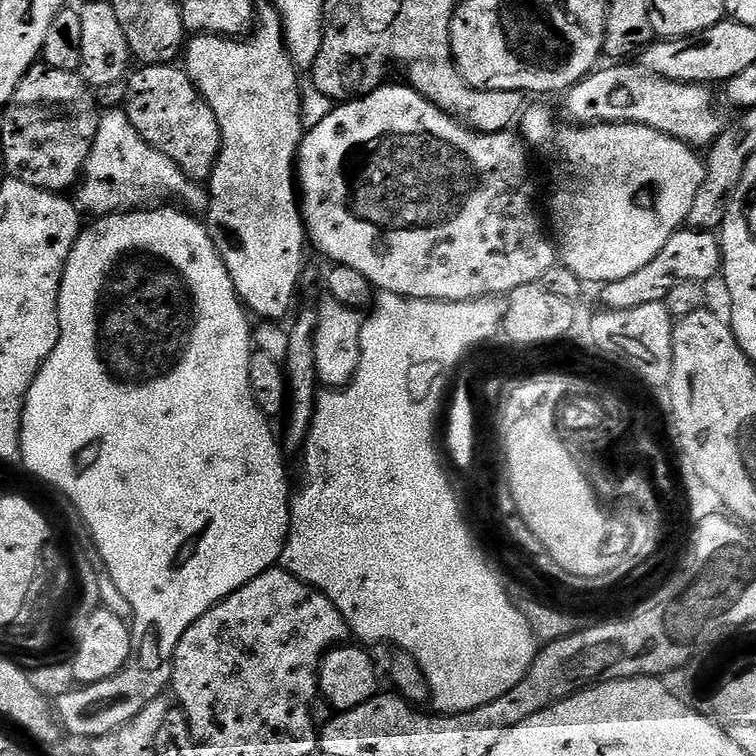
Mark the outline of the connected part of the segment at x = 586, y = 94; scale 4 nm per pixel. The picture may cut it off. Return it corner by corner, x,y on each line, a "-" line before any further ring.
620,62
608,67
612,68
593,70
586,79
578,81
563,93
564,112
572,119
569,121
573,125
641,124
682,140
696,150
707,149
720,137
726,119
716,109
711,87
667,80
643,66
635,68
632,62

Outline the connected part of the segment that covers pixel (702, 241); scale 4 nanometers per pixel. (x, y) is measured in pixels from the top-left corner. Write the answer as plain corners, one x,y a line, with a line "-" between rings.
683,227
658,250
654,262
642,266
642,270
630,274
630,278
618,278
614,282
603,285
599,289
600,300
605,309
632,310
634,306
650,306
659,304
676,284
682,282
708,282
712,275
719,273
722,268
720,241
716,232
701,232
699,228

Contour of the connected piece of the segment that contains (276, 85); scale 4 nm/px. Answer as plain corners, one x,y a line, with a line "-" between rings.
275,3
260,4
256,9
254,27
250,34
243,38
229,38
226,36
213,36
211,34
196,34
187,41
186,51
183,53
183,67
192,79
192,85
200,91
200,97
214,110
214,118
218,118
220,127
220,157
216,159
216,165
212,171
211,180
206,187
210,193
208,211
206,213
206,227
212,236
214,246
230,274
230,282
234,282
234,290
240,295
240,302
253,317
265,316
268,320
280,320
288,311
293,311
292,303
296,300
296,287
300,284
300,263
304,260
304,244
306,248
306,233
304,231
304,217
300,210
298,199
298,177
296,174
296,155
300,153
300,142
306,131
300,113
300,85
301,73
297,72
294,62
288,53
288,47
284,45
284,27
280,11

